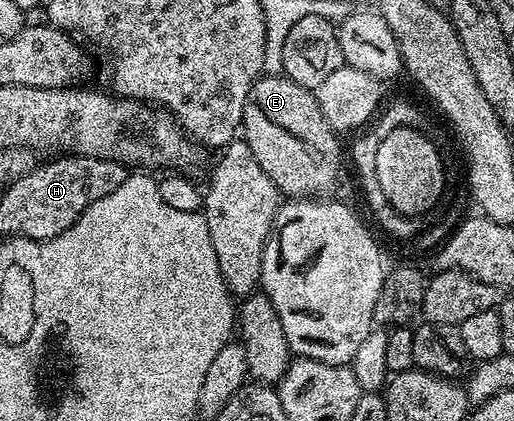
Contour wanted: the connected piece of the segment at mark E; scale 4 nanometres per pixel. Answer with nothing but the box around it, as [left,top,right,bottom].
[241,75,341,199]

